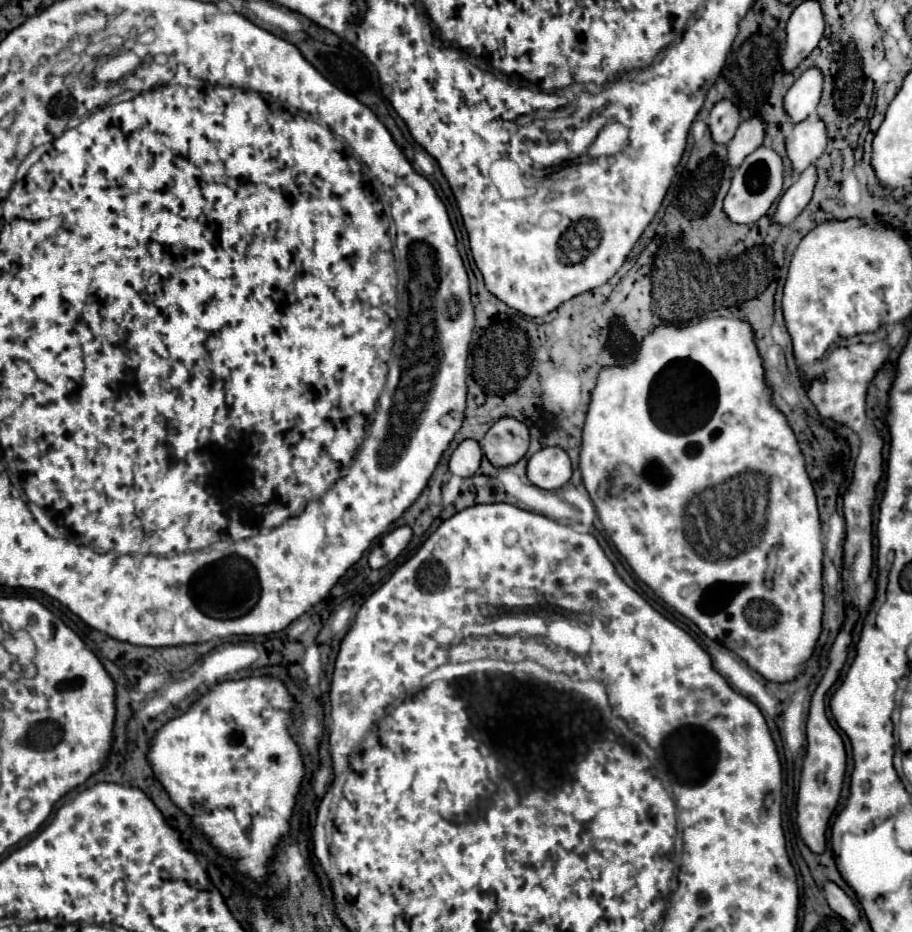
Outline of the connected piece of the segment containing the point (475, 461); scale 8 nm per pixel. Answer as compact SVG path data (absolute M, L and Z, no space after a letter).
M465 439L449 459L449 471L459 477L473 477L481 463L481 447L473 439Z

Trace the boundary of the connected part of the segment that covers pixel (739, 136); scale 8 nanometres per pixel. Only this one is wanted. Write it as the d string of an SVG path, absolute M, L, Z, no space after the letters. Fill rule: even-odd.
M749 117L747 121L743 121L733 141L729 143L729 165L739 167L749 153L763 145L763 137L763 121L759 121L759 117Z

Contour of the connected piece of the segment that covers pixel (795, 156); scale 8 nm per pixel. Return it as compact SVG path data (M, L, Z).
M817 115L793 125L787 137L787 155L793 161L795 173L801 173L815 163L827 145L827 127Z

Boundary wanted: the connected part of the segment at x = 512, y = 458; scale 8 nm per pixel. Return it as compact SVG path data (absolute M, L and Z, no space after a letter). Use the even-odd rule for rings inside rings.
M501 417L483 437L483 453L495 467L517 463L529 449L529 431L515 417Z

